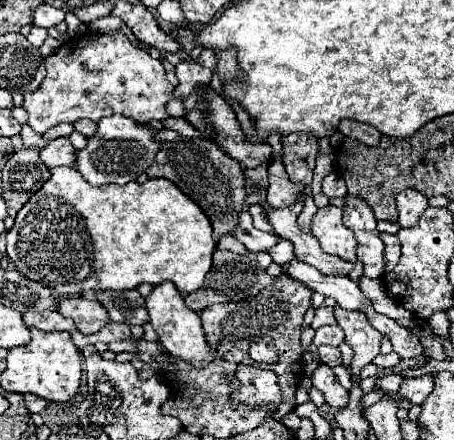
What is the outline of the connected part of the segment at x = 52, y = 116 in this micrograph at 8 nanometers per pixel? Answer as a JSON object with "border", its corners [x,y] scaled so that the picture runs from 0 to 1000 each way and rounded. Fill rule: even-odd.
{"border":[[[220,77],[189,105],[145,95],[115,127],[101,127],[97,150],[101,177],[84,205],[53,214],[48,236],[62,255],[62,282],[84,305],[132,277],[167,277],[176,268],[216,277],[247,259],[273,259],[313,282],[370,268],[366,232],[379,223],[383,195],[366,182],[357,141],[295,109],[273,77]]]}

